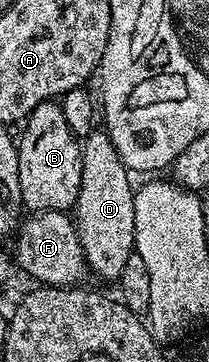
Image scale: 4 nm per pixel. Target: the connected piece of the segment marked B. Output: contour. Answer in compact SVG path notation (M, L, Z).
M48 101L37 105L33 113L27 116L22 124L23 139L18 140L19 148L19 180L21 181L21 197L24 208L35 213L45 211L70 212L77 201L77 193L81 189L81 153L83 148L80 140L71 134L69 121L65 121L65 113L58 102Z

